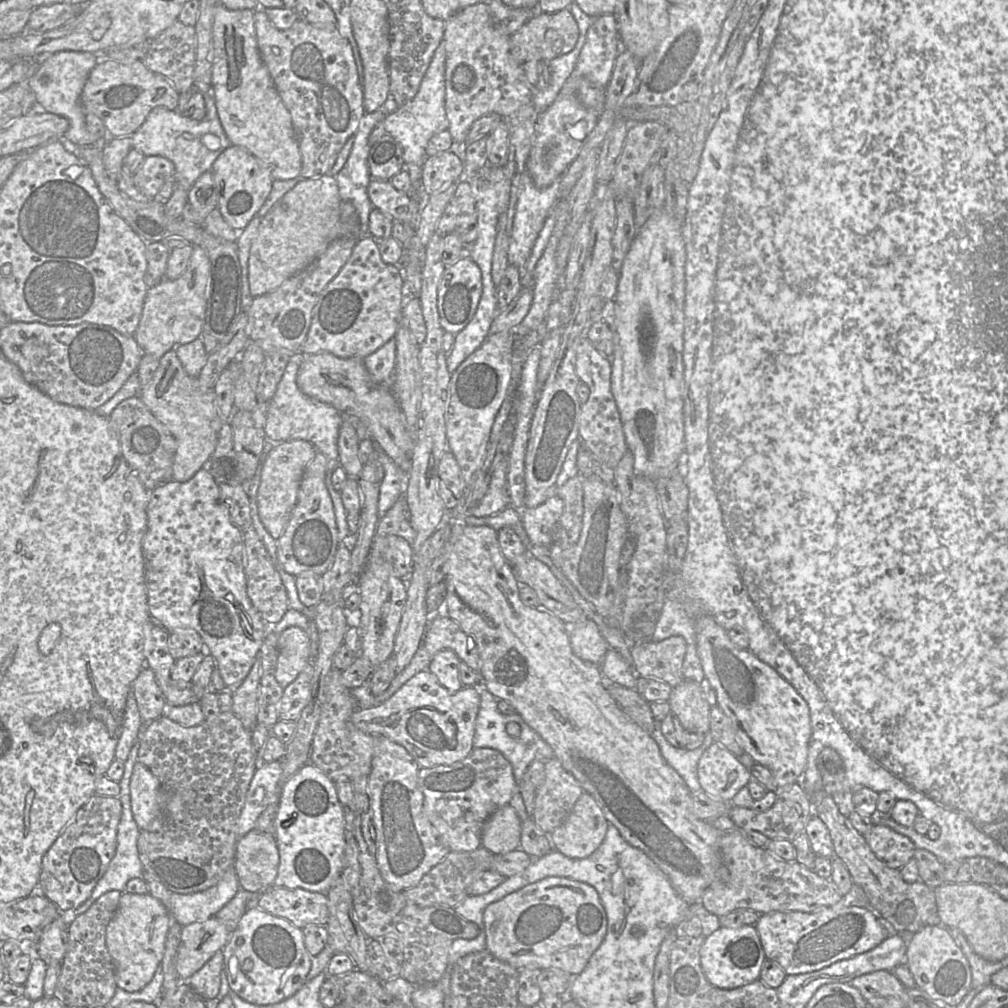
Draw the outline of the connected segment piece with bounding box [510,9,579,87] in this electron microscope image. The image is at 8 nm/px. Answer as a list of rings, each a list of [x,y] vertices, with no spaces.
[[[568,9],[554,13],[535,13],[522,27],[510,37],[511,54],[522,69],[526,79],[535,87],[538,83],[538,64],[569,53],[579,37],[578,25]]]

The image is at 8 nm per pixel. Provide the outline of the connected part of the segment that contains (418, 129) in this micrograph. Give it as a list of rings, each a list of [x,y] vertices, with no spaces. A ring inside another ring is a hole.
[[[442,40],[436,49],[432,61],[422,79],[415,97],[393,113],[386,114],[384,127],[386,132],[397,141],[403,149],[405,170],[410,174],[411,182],[421,181],[422,166],[426,157],[429,140],[442,131],[448,130],[449,120],[445,111],[445,42]]]

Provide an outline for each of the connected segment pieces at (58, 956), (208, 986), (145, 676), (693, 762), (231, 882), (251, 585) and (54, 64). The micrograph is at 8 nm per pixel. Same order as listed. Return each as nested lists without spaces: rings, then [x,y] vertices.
[[[58,917],[44,928],[36,944],[36,951],[47,965],[62,963],[68,946],[68,925]]]
[[[217,951],[186,982],[200,997],[212,999],[220,989],[220,973],[223,968],[223,952]]]
[[[145,666],[132,684],[132,691],[137,702],[143,724],[163,716],[167,703],[157,682],[153,670]]]
[[[660,723],[656,725],[650,735],[658,744],[661,755],[667,764],[681,776],[691,794],[705,793],[699,784],[697,770],[701,756],[714,743],[711,733],[708,732],[705,735],[703,744],[695,750],[673,747],[661,733]]]
[[[231,867],[217,885],[207,890],[192,894],[172,893],[166,909],[181,926],[203,922],[214,917],[239,889],[235,869]]]
[[[251,526],[241,530],[245,547],[247,594],[265,621],[269,624],[279,623],[289,609],[286,588],[255,528]]]
[[[60,51],[42,58],[37,58],[37,60],[39,61],[39,67],[36,69],[35,73],[30,78],[28,78],[27,84],[35,94],[36,101],[46,112],[62,116],[68,120],[69,128],[63,137],[67,138],[71,143],[74,145],[76,144],[77,146],[85,146],[106,141],[107,137],[103,140],[97,140],[92,134],[88,132],[85,122],[86,113],[81,103],[81,94],[87,77],[91,70],[100,61],[97,55],[92,52]]]

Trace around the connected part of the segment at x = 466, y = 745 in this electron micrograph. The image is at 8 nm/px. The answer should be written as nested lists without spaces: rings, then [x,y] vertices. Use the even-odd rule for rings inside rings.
[[[423,670],[381,704],[356,709],[351,721],[364,733],[383,736],[400,744],[420,767],[431,768],[454,764],[471,753],[479,707],[478,688],[463,687],[449,691],[430,670]]]

